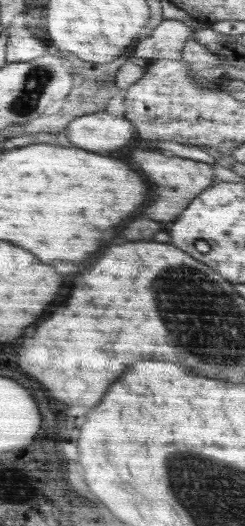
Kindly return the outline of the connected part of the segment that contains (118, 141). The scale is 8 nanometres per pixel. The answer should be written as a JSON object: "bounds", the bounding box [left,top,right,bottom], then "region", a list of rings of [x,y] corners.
{"bounds":[65,111,135,153],"region":[[[83,111],[68,123],[65,133],[69,137],[67,143],[73,143],[81,149],[103,153],[131,145],[135,127],[125,116],[116,117],[105,111],[94,114]]]}

